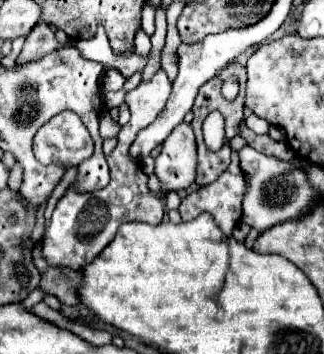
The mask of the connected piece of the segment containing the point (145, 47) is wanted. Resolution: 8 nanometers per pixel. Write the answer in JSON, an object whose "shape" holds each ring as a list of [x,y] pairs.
{"shape":[[[140,29],[134,38],[134,52],[138,55],[147,56],[151,50],[150,36]]]}

